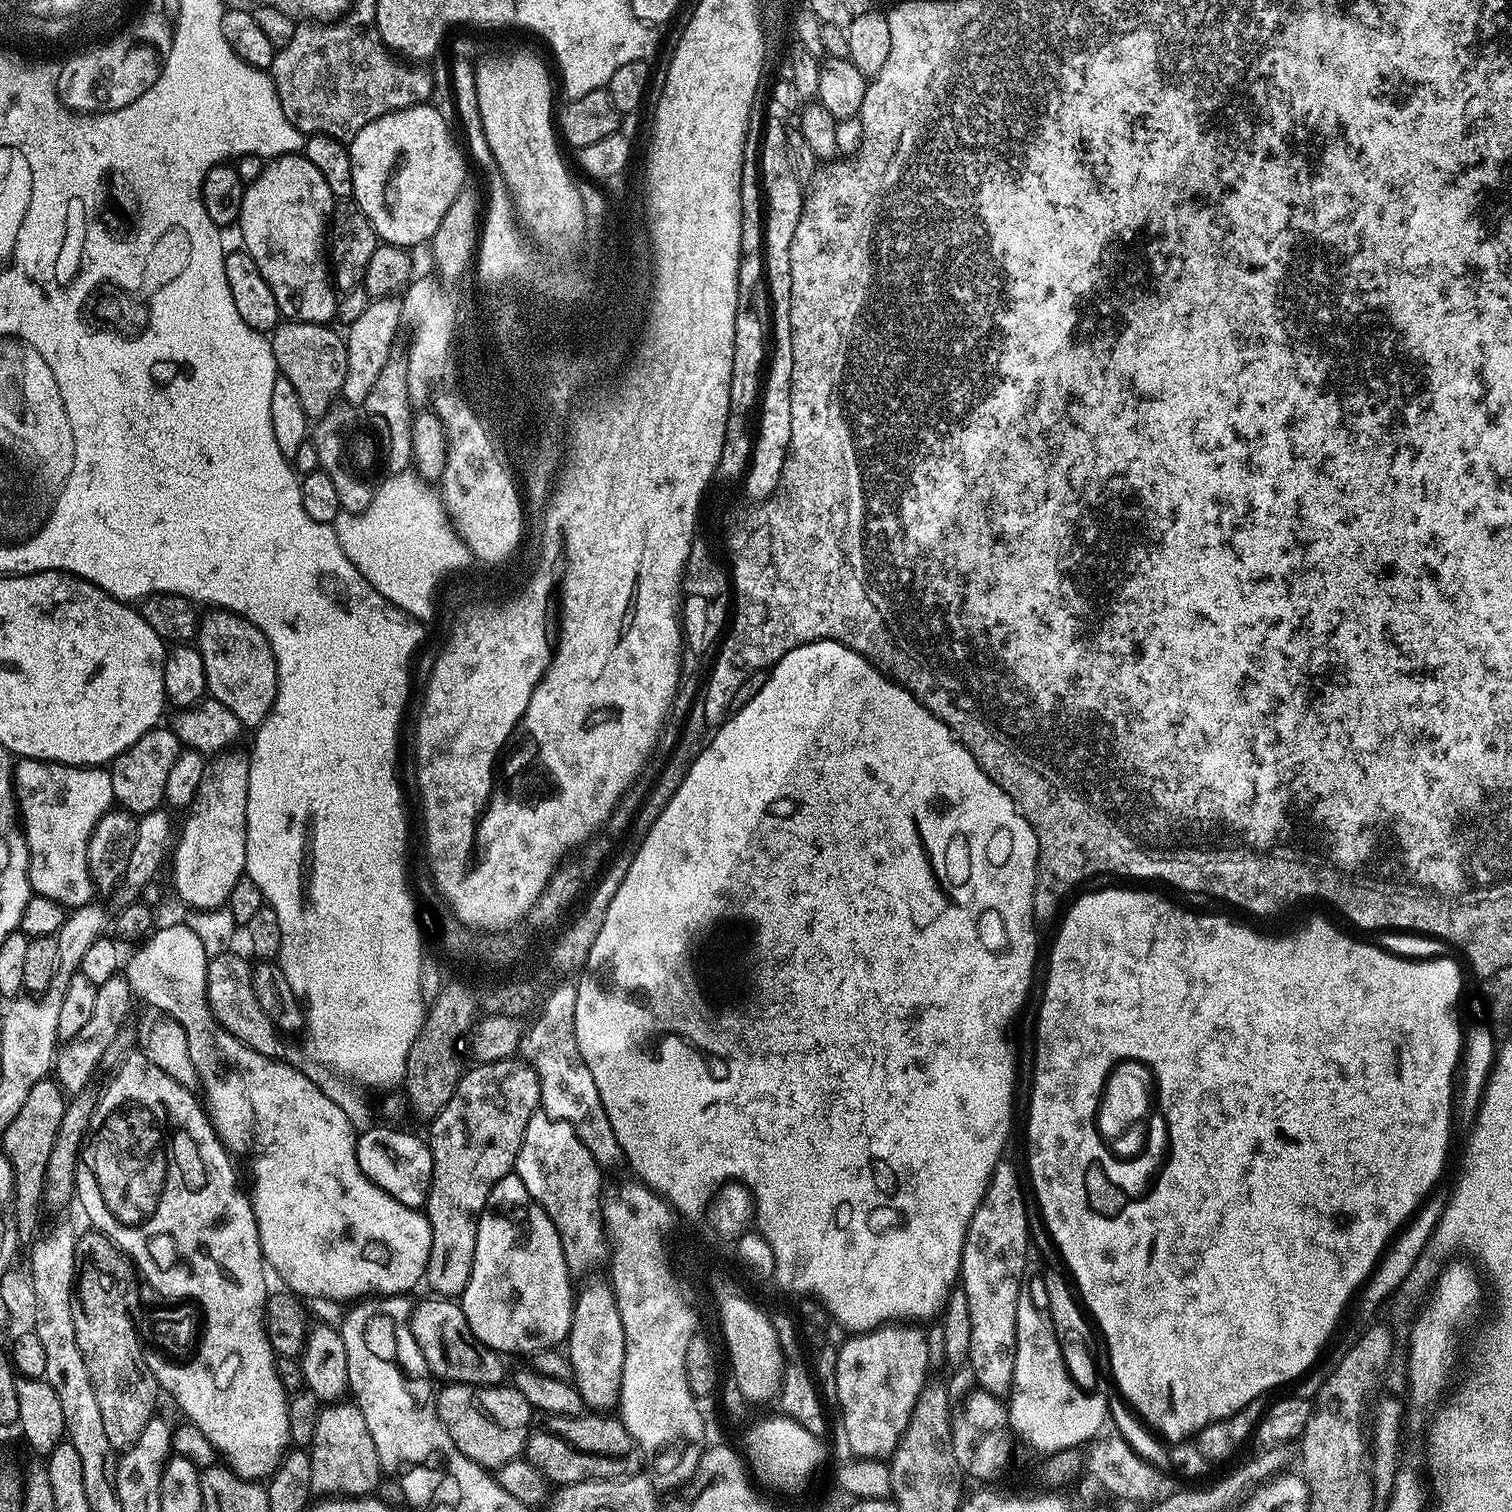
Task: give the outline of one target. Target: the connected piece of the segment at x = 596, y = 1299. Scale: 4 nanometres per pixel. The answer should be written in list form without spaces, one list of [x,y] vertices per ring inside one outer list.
[[[607,1279],[588,1280],[579,1285],[572,1306],[572,1325],[566,1341],[566,1355],[573,1366],[572,1380],[578,1394],[584,1399],[585,1409],[596,1414],[608,1414],[619,1405],[622,1386],[622,1366],[626,1358],[626,1334],[622,1330],[622,1318],[618,1318],[618,1306],[612,1293],[612,1285]]]

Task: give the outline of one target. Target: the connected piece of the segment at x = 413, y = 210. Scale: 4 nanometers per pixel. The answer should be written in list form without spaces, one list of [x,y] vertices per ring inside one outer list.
[[[425,102],[374,118],[350,141],[354,204],[383,243],[405,250],[427,245],[455,196],[465,187],[466,156],[456,149],[450,129]]]

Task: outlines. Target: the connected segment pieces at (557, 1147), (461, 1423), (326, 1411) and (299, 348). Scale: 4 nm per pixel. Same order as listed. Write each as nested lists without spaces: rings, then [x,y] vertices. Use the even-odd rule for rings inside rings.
[[[542,1110],[536,1111],[526,1126],[514,1174],[522,1178],[526,1190],[530,1190],[530,1198],[534,1198],[534,1202],[546,1210],[550,1222],[554,1222],[569,1273],[588,1272],[603,1260],[605,1263],[610,1245],[604,1231],[604,1215],[600,1212],[602,1169],[590,1150],[582,1146],[582,1138],[578,1138],[570,1122],[550,1118]]]
[[[448,1382],[437,1391],[436,1409],[454,1446],[458,1446],[466,1458],[485,1470],[501,1468],[506,1462],[517,1459],[528,1447],[528,1435],[534,1424],[534,1409],[514,1387],[487,1388]]]
[[[325,1403],[318,1414],[310,1448],[312,1490],[324,1498],[368,1498],[379,1489],[382,1479],[378,1450],[374,1450],[374,1438],[360,1407],[344,1403]]]
[[[284,320],[270,333],[272,353],[276,359],[279,375],[294,386],[298,398],[302,398],[302,410],[310,418],[329,415],[332,399],[339,397],[346,378],[347,346],[345,337],[331,332],[331,327],[307,324],[301,320]]]

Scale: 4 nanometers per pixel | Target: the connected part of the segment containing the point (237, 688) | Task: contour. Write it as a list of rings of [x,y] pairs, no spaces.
[[[208,610],[198,620],[198,647],[206,666],[207,695],[222,702],[241,726],[258,726],[272,713],[278,674],[274,650],[258,626],[237,612]]]

